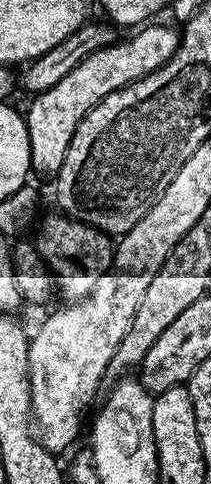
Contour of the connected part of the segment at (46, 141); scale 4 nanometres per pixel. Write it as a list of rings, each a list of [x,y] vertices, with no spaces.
[[[141,26],[132,33],[137,35],[132,35],[129,39],[121,38],[111,47],[90,53],[90,57],[86,57],[77,67],[70,69],[70,73],[66,73],[66,77],[62,77],[58,85],[46,89],[31,100],[32,104],[29,105],[28,111],[26,110],[26,122],[33,172],[41,171],[48,177],[55,176],[66,157],[66,149],[88,110],[98,105],[102,97],[146,77],[157,71],[163,63],[170,61],[180,44],[177,28],[152,26]]]

